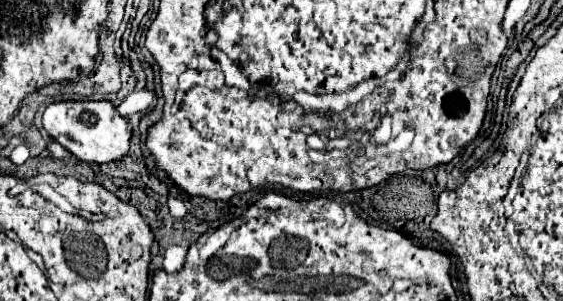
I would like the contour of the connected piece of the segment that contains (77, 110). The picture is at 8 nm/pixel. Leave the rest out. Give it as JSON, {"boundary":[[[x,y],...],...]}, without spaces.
{"boundary":[[[59,101],[43,113],[43,127],[53,141],[85,163],[111,163],[129,153],[129,123],[115,111],[111,101]]]}

